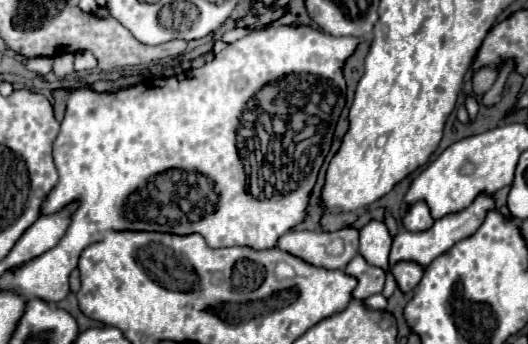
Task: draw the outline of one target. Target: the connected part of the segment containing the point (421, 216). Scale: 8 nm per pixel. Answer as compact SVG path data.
M418 202L408 212L404 212L402 224L406 226L406 230L430 230L434 224L434 218L430 216L428 206L424 202Z

